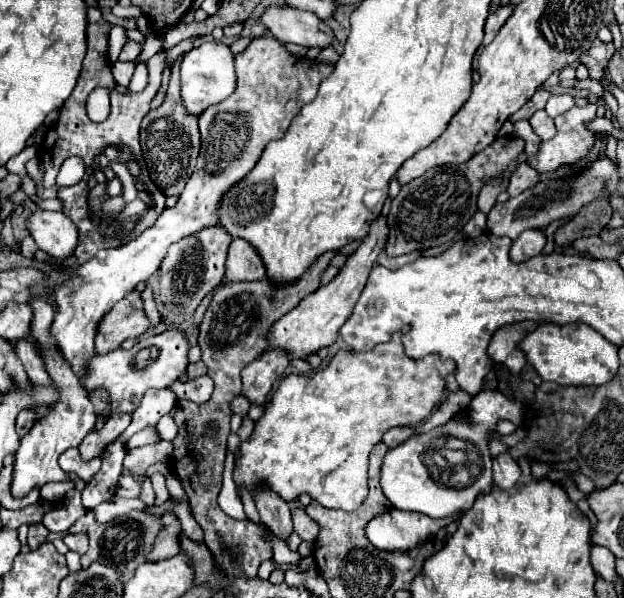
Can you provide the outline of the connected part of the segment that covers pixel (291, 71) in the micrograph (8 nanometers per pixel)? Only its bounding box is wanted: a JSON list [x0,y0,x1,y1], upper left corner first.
[53,35,333,377]

